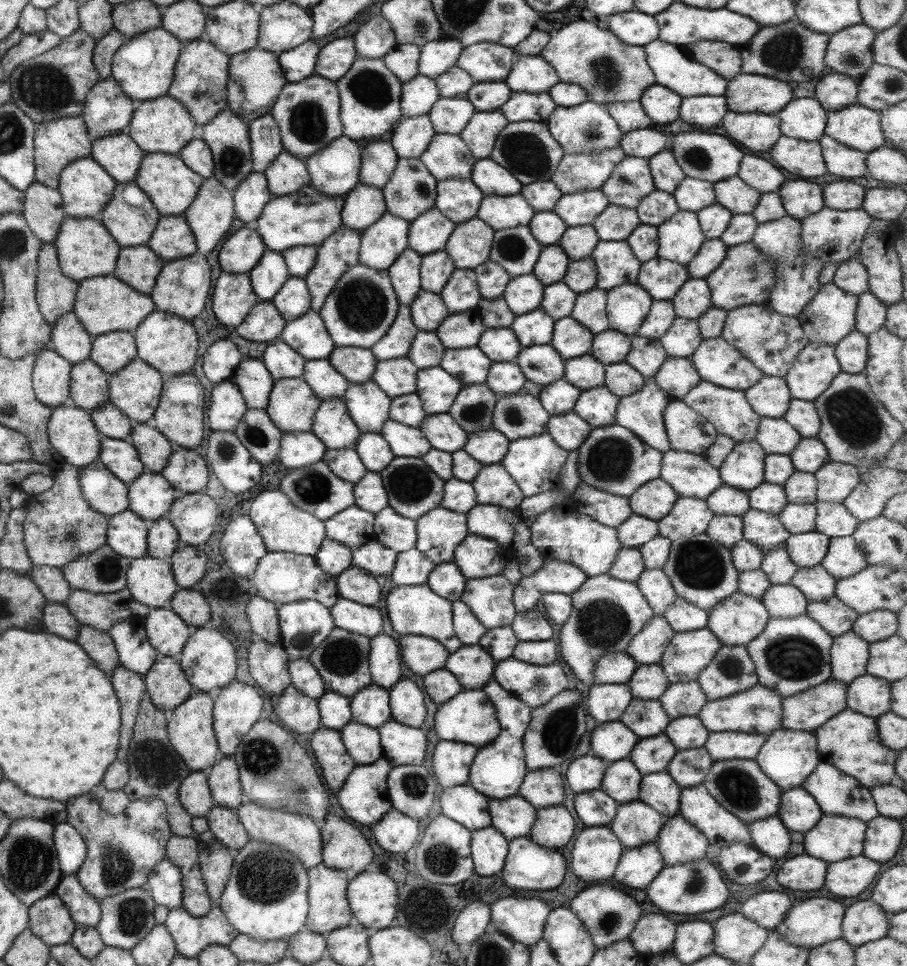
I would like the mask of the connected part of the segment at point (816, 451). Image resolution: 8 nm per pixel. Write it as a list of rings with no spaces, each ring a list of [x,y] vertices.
[[[815,437],[800,438],[788,458],[795,471],[809,474],[814,474],[819,467],[829,462],[825,446]]]

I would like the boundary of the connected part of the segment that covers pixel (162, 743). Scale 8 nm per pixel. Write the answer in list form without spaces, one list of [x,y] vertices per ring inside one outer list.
[[[147,696],[141,699],[137,717],[135,717],[135,723],[133,723],[129,750],[127,750],[126,763],[129,780],[125,783],[122,791],[131,802],[143,796],[159,798],[165,804],[171,834],[179,837],[194,836],[191,827],[192,816],[187,814],[178,799],[178,788],[181,781],[193,770],[187,767],[169,742],[166,731],[167,715],[163,710],[153,706]]]

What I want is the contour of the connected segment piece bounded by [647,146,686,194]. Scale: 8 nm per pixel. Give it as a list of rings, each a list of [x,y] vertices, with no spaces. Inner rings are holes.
[[[665,148],[647,159],[653,185],[657,190],[672,194],[686,176],[677,165],[671,149]]]

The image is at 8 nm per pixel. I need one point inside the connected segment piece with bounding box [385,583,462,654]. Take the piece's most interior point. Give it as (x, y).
(415, 610)

